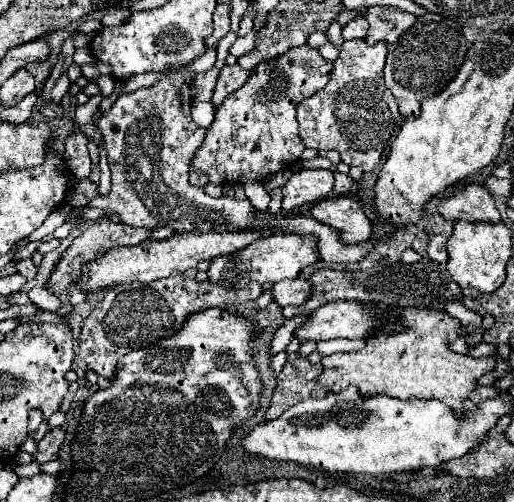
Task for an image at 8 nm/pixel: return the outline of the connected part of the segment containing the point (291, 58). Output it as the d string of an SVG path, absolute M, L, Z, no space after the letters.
M308 44L298 46L288 50L284 56L268 62L260 62L252 74L250 80L238 90L232 92L218 108L216 108L216 118L212 126L206 130L204 144L192 158L192 166L202 170L212 184L230 184L238 182L244 184L248 180L258 180L262 182L266 176L290 168L294 162L300 160L302 150L306 148L298 136L298 122L294 116L294 108L308 96L312 96L316 90L324 88L326 82L330 80L332 74L332 62L326 62L316 48L310 48Z

